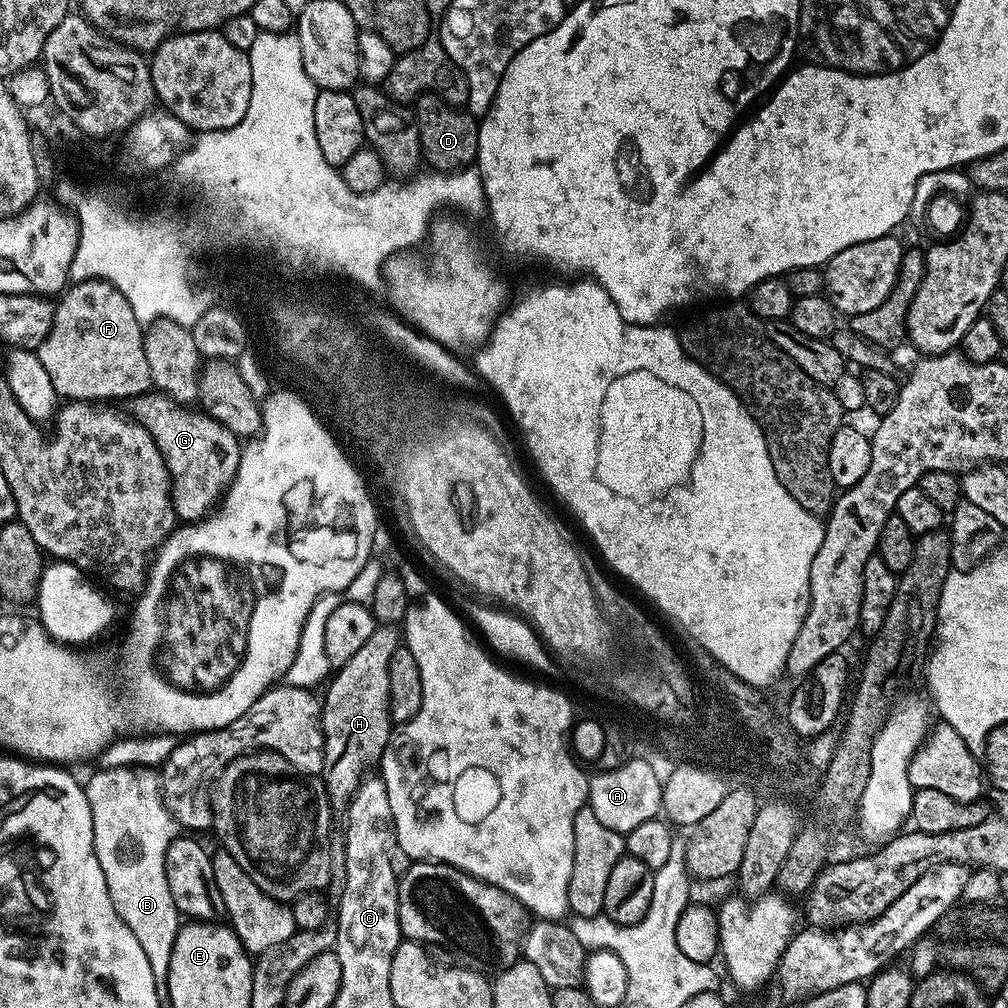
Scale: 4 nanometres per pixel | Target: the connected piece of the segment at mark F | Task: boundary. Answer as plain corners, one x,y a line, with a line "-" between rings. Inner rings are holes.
86,280
73,283
59,297
50,334
35,349
43,369
50,374
50,382
57,397
68,396
69,401
91,400
93,402
127,401
133,396
143,396
152,383
147,366
146,340
140,337
142,324
136,320
134,312
123,294
105,280

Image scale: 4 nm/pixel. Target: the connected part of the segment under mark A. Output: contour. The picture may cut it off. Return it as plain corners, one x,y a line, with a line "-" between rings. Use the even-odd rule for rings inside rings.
628,760
617,768
604,768
589,775
587,807
594,810
594,818
598,818
602,826
610,826
610,830
626,834
639,823
657,819
661,815
662,776
656,773
657,765
648,760

